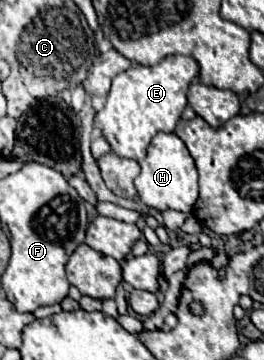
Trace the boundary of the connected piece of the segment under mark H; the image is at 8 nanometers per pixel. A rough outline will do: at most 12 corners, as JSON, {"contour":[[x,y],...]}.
{"contour":[[157,133],[135,187],[147,207],[189,213],[197,169],[175,133]]}

